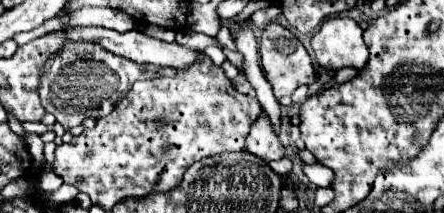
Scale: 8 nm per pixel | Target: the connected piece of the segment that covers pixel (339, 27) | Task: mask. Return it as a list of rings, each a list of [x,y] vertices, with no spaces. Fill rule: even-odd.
[[[346,16],[328,18],[314,32],[312,50],[316,62],[324,70],[338,70],[344,66],[362,70],[368,62],[368,48],[362,40],[362,28],[356,20]]]

